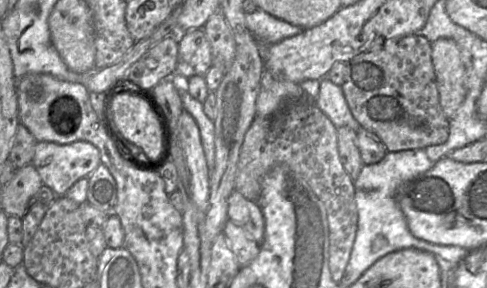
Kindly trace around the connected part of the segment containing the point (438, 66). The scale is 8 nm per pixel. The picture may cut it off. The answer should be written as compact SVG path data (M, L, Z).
M440 38L431 45L440 104L444 114L451 119L467 94L465 67L460 50L452 39Z

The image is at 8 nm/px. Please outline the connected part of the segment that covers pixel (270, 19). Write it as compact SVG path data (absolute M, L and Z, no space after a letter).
M259 7L254 12L245 14L249 30L261 43L278 43L299 34L303 30L294 24L273 16Z

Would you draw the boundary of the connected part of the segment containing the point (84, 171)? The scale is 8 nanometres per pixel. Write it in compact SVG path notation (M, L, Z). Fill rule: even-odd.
M86 141L70 144L37 142L32 164L43 185L63 196L78 180L89 177L101 164L97 147Z

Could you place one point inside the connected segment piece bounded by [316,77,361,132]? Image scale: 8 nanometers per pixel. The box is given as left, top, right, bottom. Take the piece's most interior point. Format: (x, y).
(331, 100)

